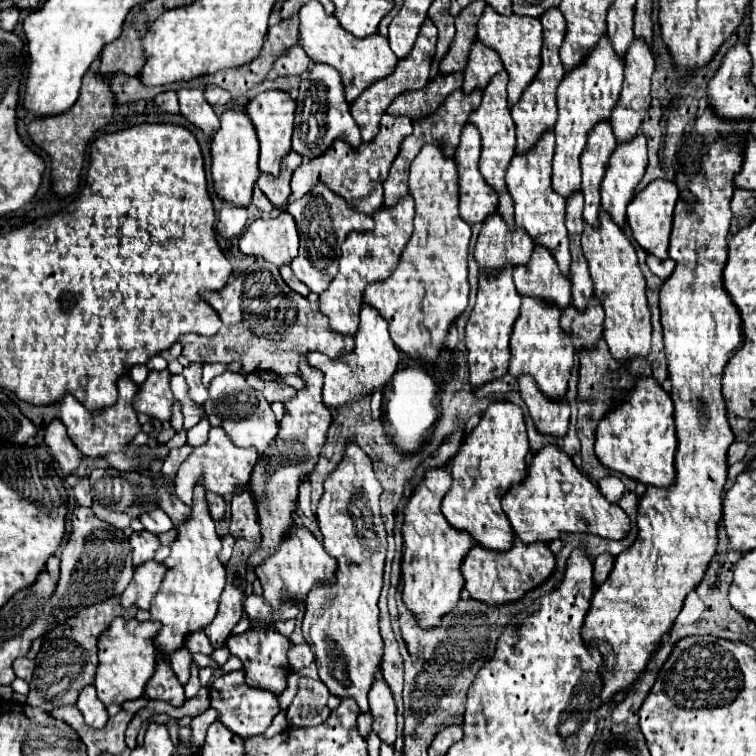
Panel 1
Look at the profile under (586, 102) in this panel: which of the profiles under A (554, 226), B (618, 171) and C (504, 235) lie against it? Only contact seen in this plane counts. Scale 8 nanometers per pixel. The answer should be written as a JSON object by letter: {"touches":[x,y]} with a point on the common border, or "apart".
{"A":{"touches":[551,168]},"B":"apart","C":"apart"}

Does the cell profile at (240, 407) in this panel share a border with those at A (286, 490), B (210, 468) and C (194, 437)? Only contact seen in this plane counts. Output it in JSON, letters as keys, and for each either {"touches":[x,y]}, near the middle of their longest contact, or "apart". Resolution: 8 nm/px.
{"A":{"touches":[272,440]},"B":{"touches":[233,441]},"C":{"touches":[208,417]}}

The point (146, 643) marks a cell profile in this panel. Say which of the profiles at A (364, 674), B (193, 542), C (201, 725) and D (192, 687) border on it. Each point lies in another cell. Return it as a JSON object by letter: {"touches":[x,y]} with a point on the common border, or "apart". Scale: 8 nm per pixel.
{"A":"apart","B":{"touches":[156,632]},"C":"apart","D":"apart"}

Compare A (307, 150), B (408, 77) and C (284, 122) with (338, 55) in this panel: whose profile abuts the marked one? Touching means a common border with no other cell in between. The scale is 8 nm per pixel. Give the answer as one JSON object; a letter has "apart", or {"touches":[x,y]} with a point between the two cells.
{"A":{"touches":[339,76]},"B":{"touches":[375,81]},"C":"apart"}

